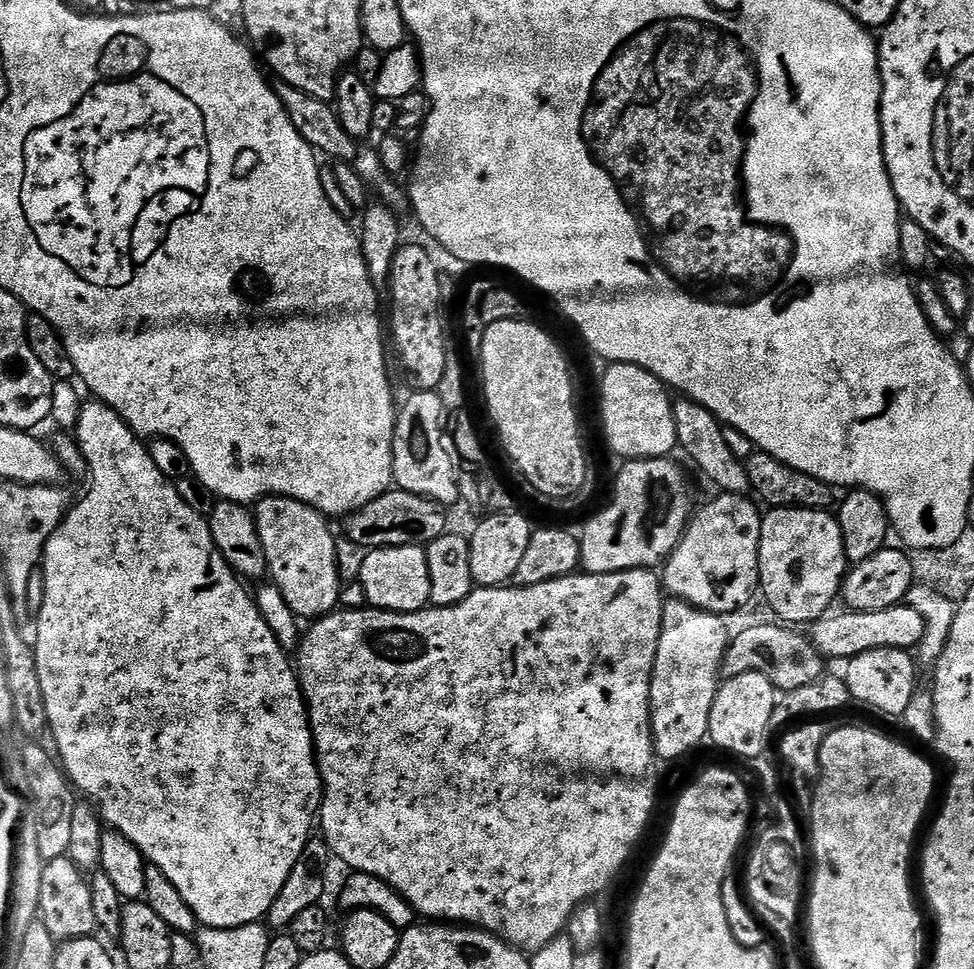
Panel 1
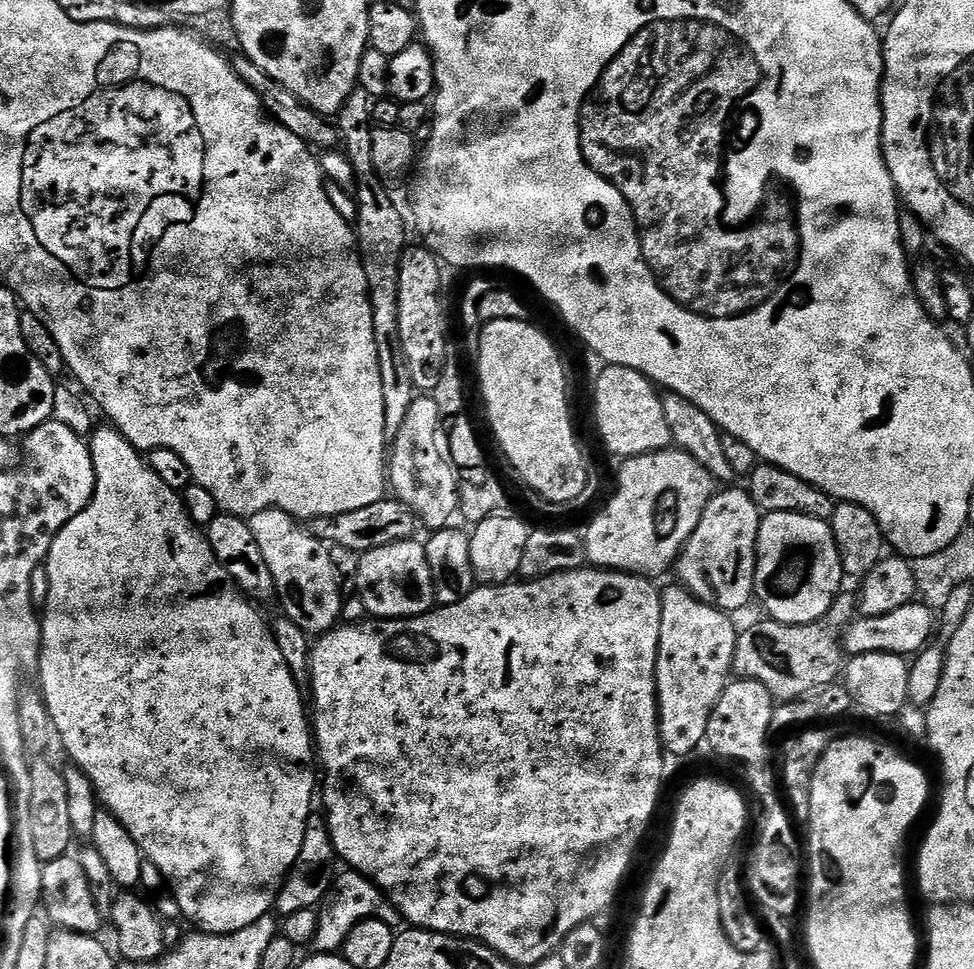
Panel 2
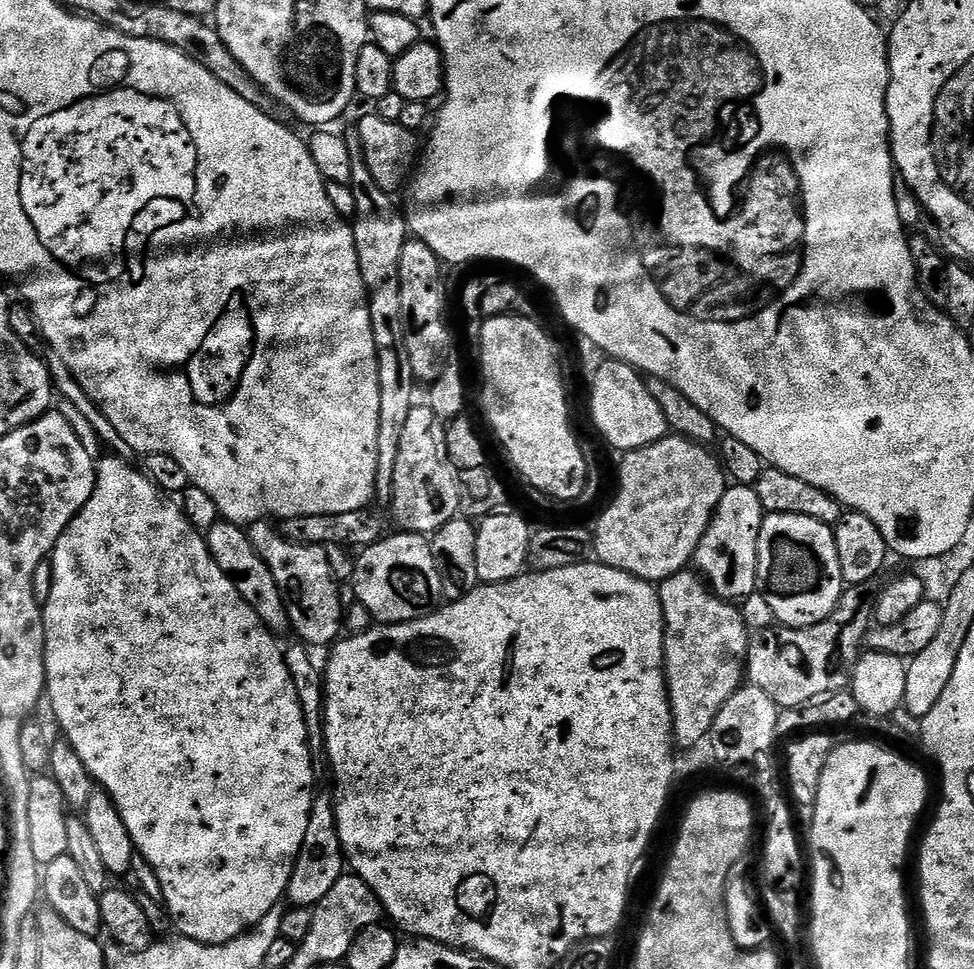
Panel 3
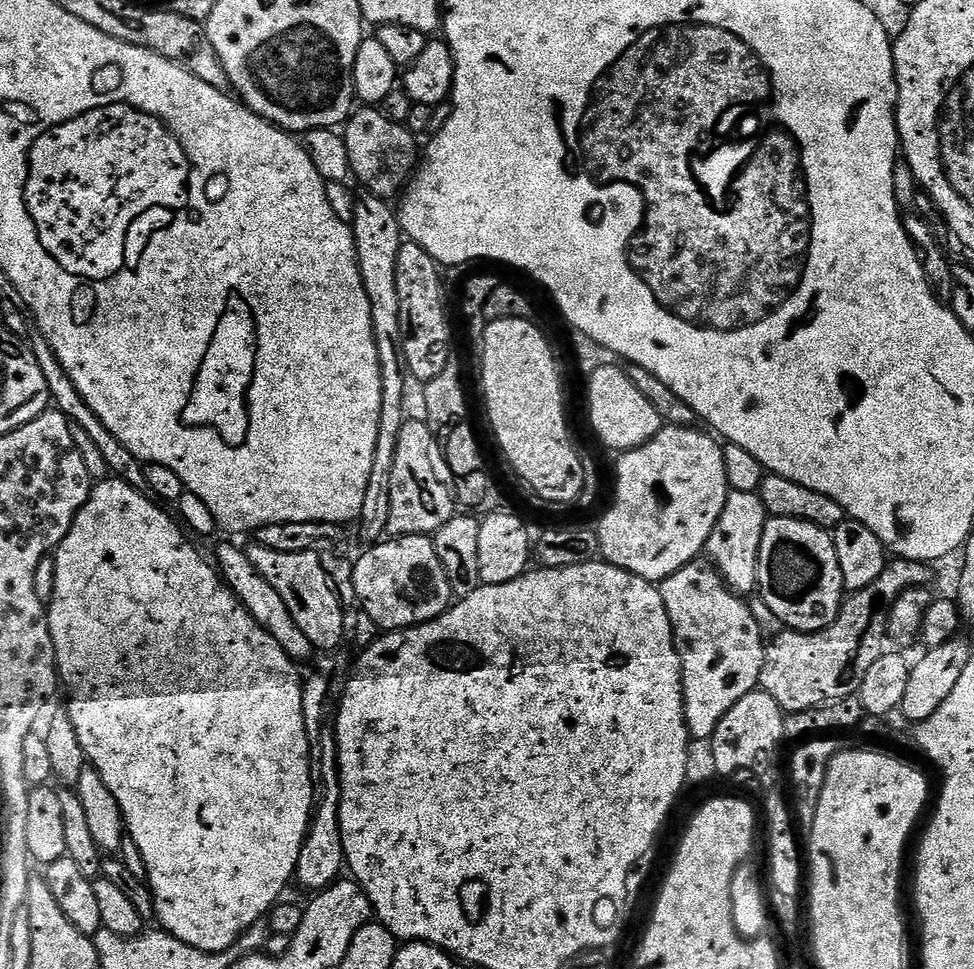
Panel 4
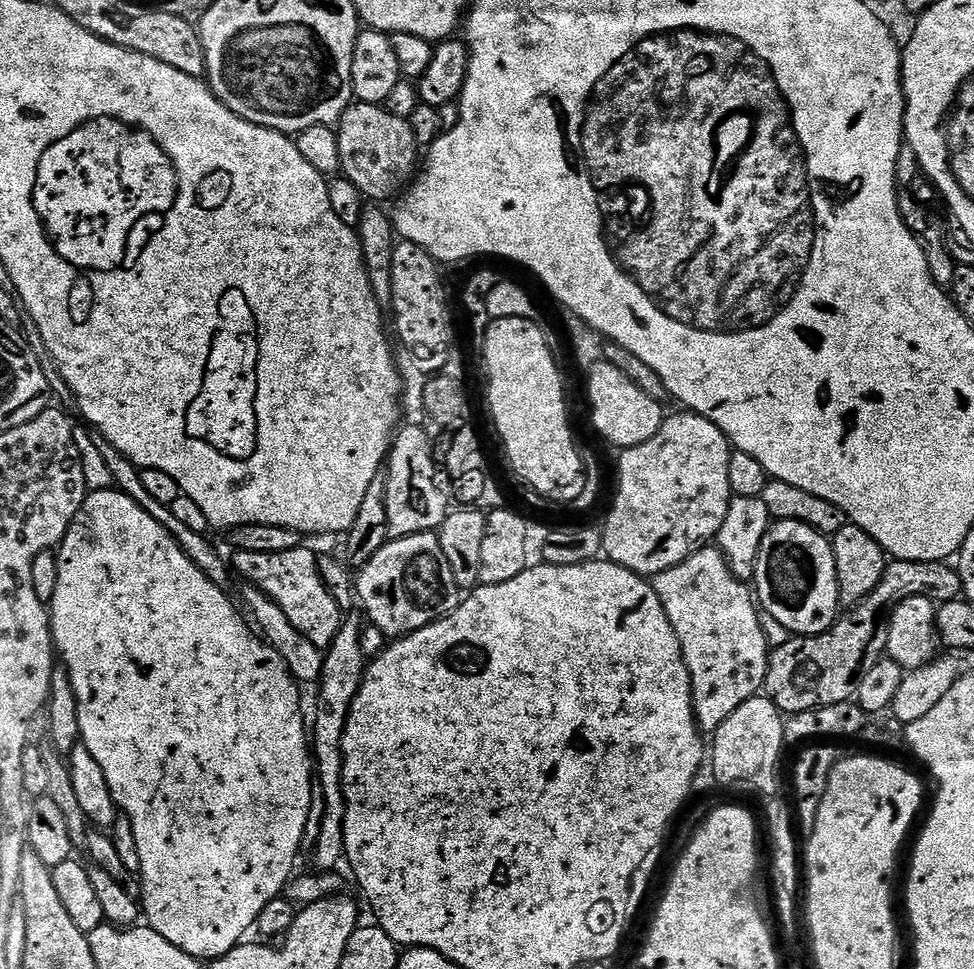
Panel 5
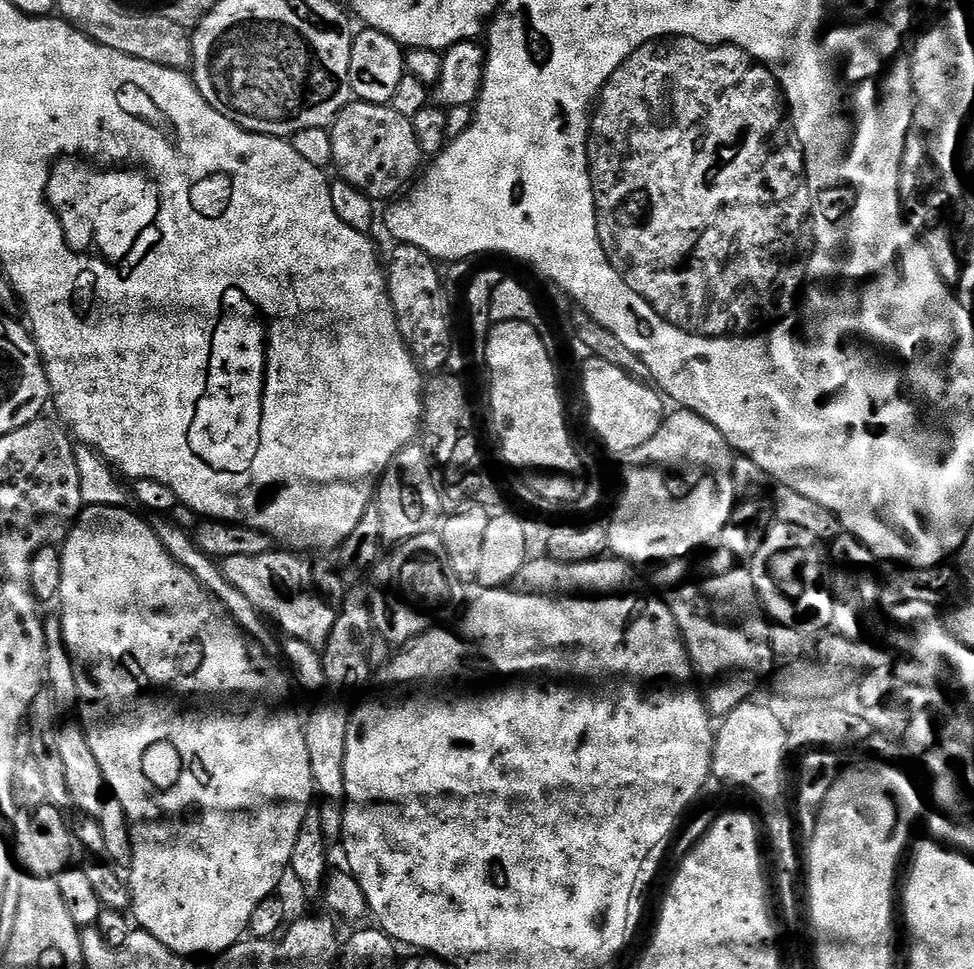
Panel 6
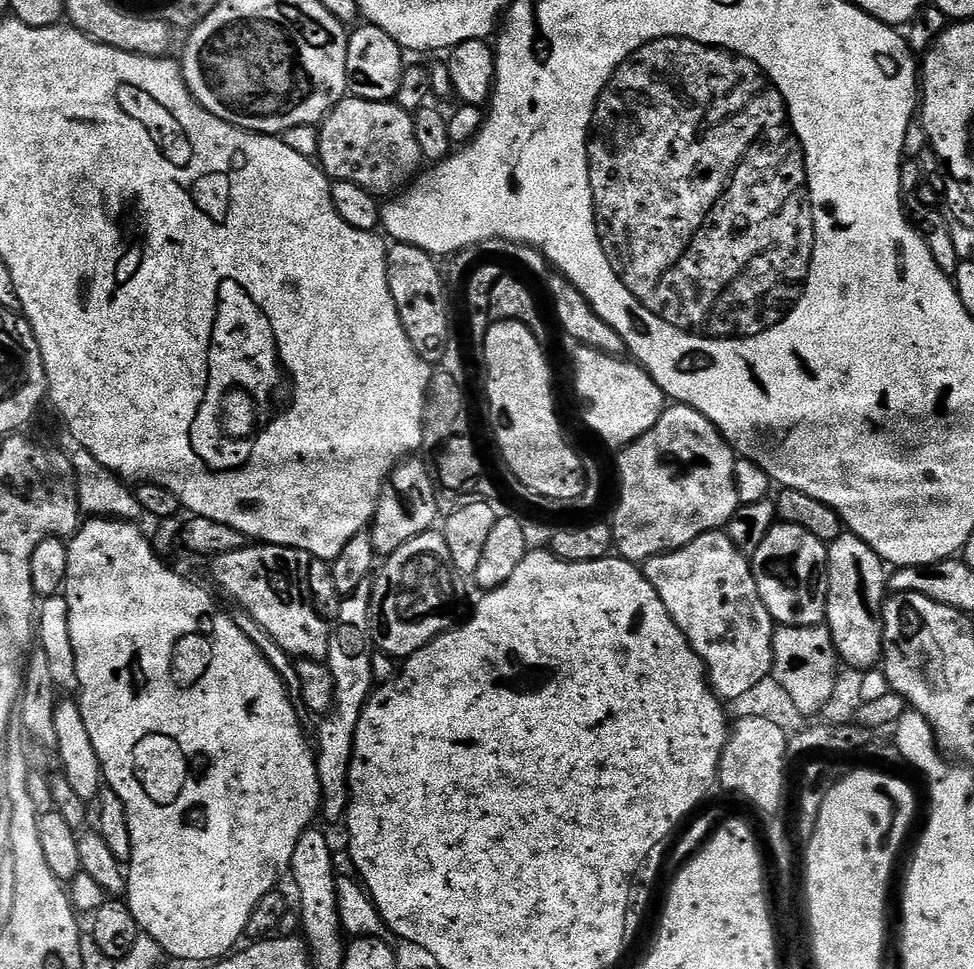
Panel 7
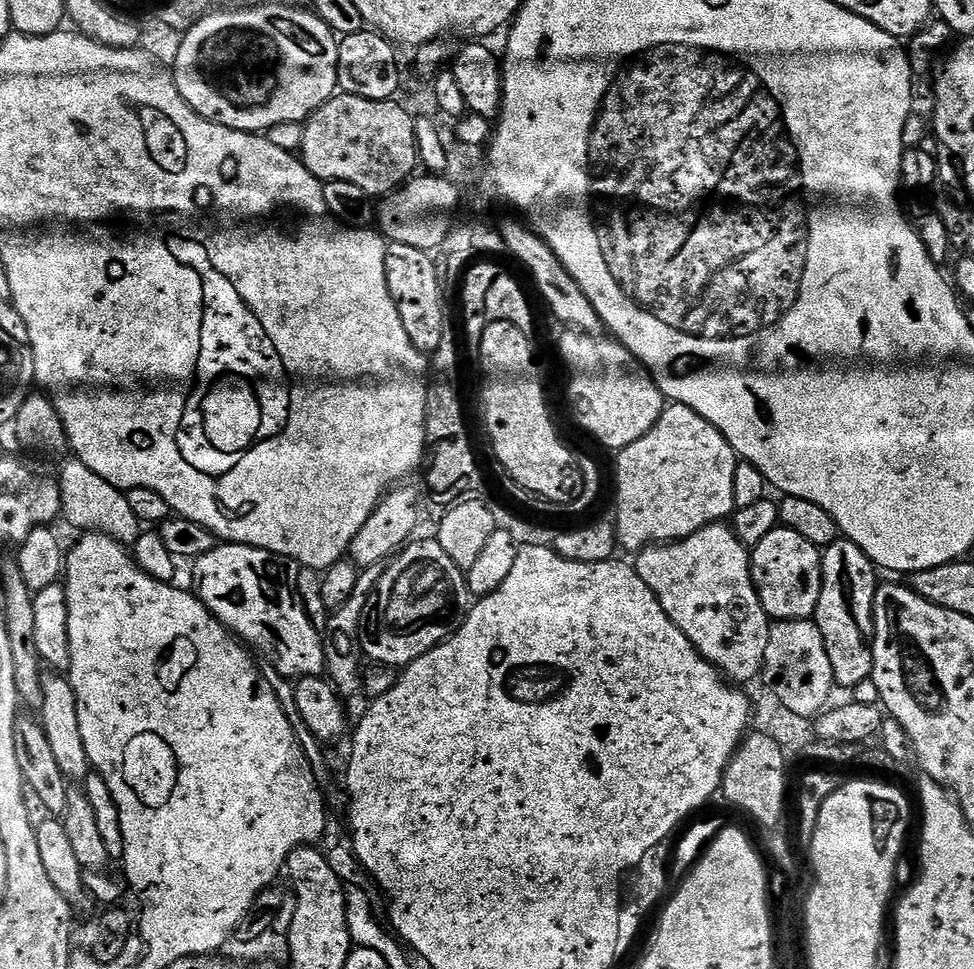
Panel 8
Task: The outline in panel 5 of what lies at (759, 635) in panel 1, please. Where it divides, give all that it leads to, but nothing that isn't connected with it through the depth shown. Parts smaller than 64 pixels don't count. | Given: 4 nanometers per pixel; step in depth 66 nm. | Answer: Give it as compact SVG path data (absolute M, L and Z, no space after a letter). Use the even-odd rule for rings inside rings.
M893 559L885 563L878 586L874 586L874 590L870 590L870 594L858 604L851 605L850 610L845 611L832 627L817 636L793 635L784 645L771 649L763 686L768 699L776 703L784 714L852 700L856 694L856 679L866 664L864 655L876 636L880 619L882 624L890 610L898 607L906 598L925 596L928 600L936 600L937 605L953 599L954 568L950 565L943 560Z

